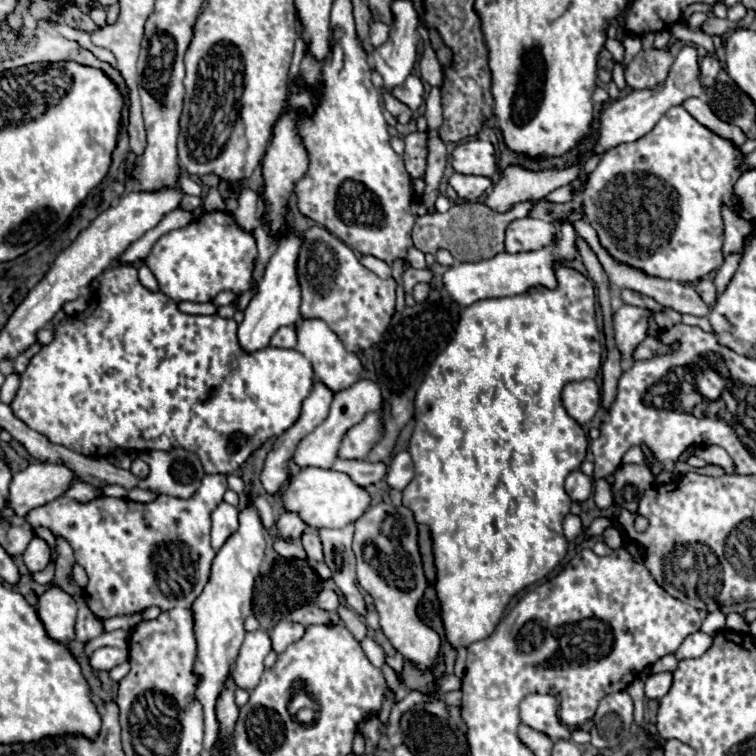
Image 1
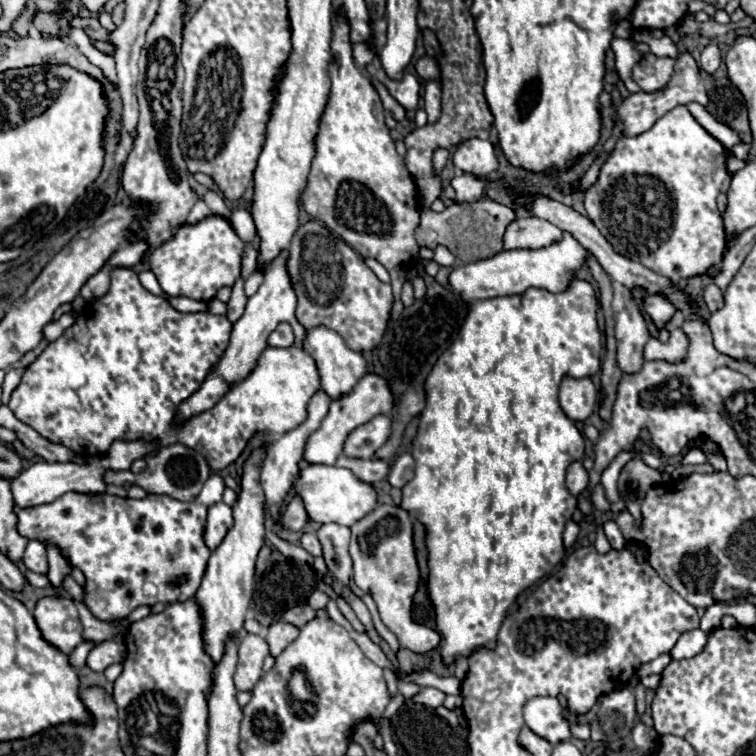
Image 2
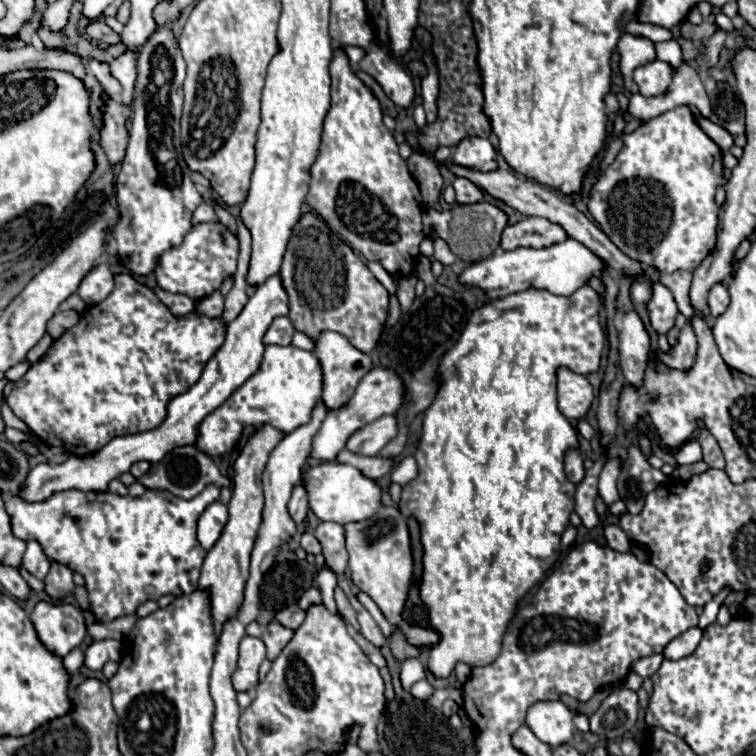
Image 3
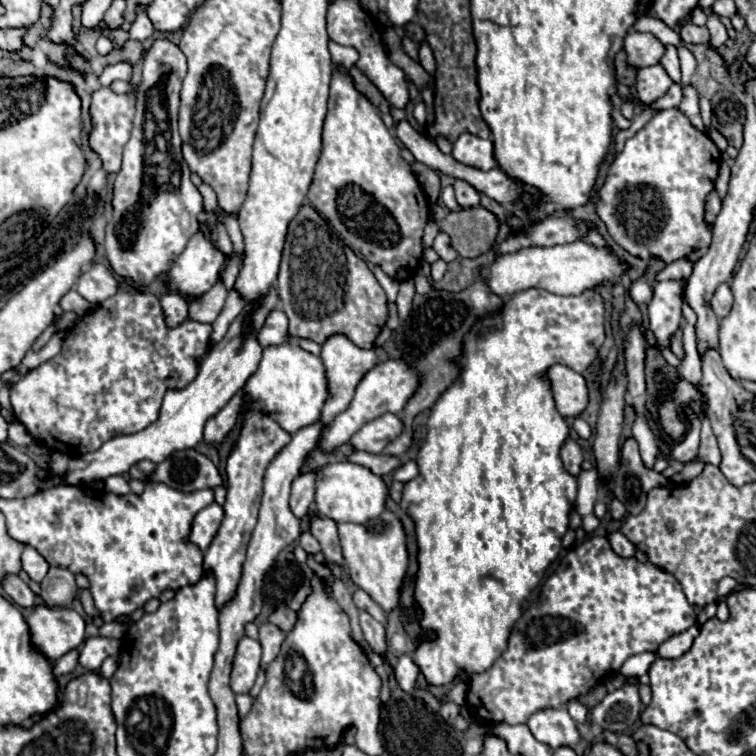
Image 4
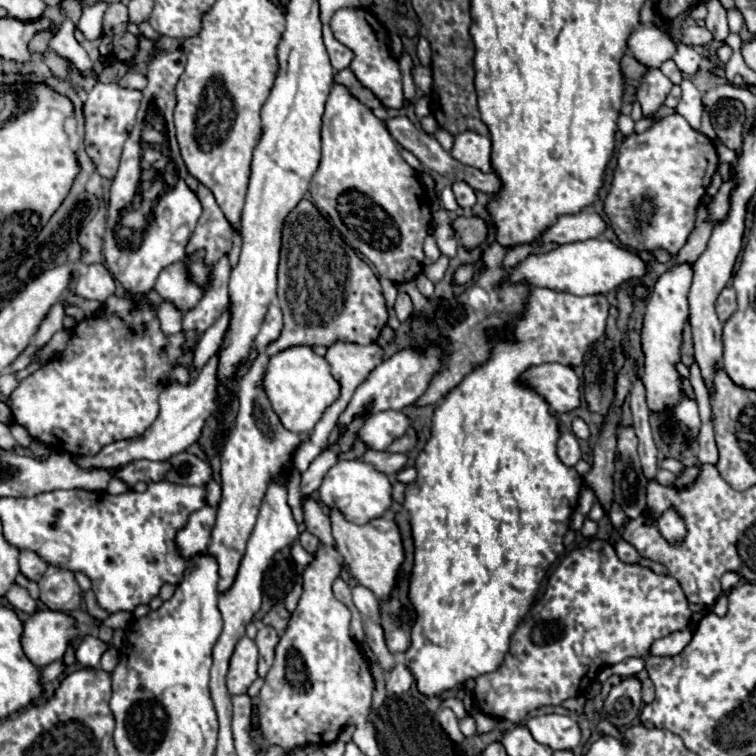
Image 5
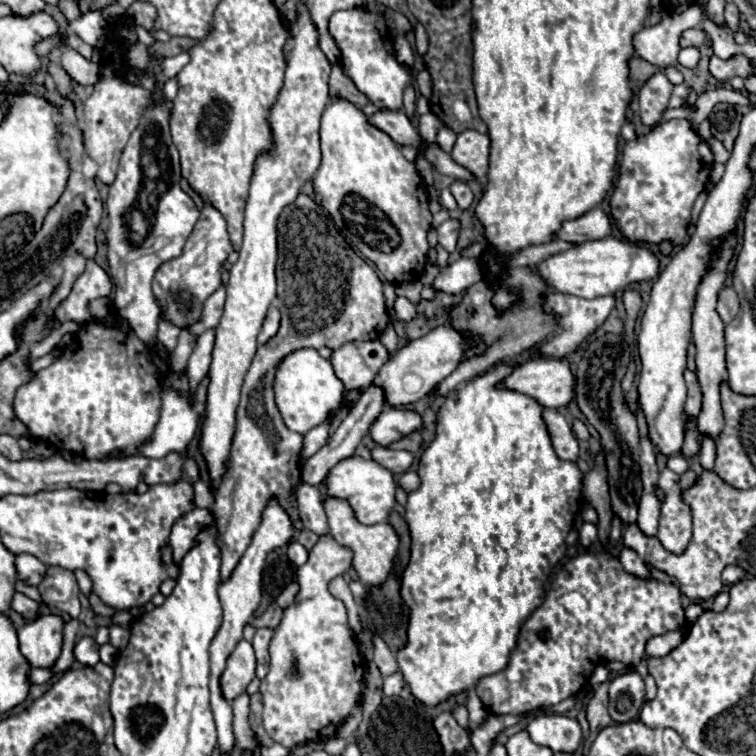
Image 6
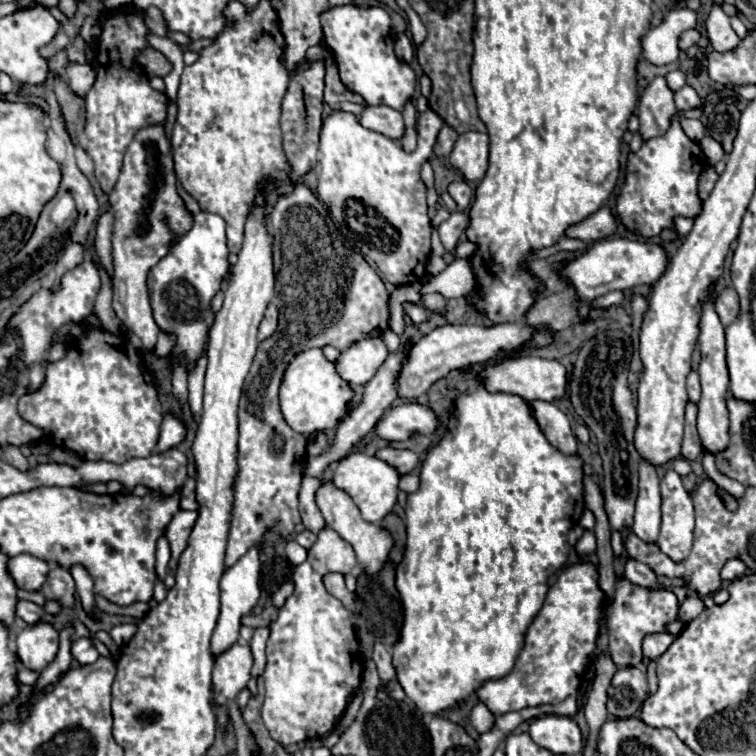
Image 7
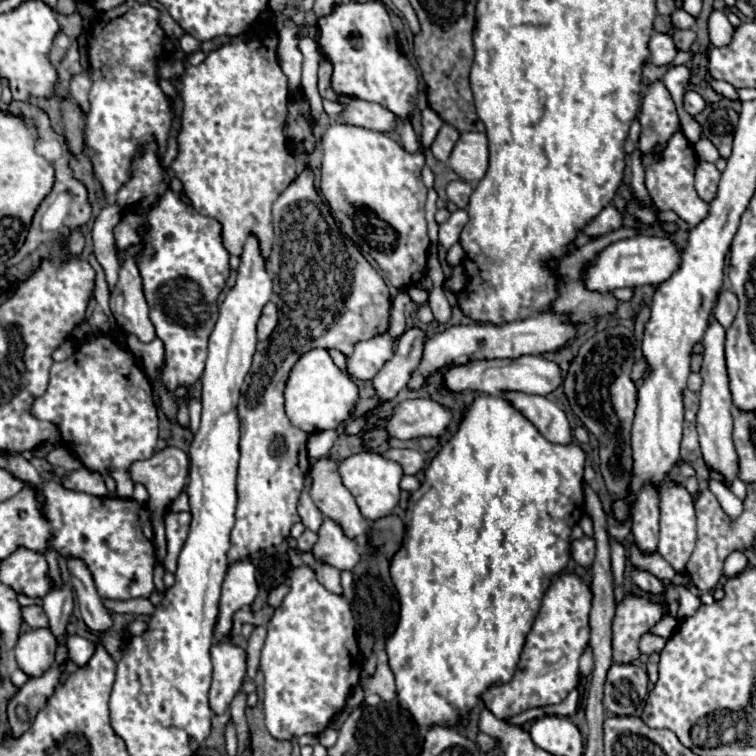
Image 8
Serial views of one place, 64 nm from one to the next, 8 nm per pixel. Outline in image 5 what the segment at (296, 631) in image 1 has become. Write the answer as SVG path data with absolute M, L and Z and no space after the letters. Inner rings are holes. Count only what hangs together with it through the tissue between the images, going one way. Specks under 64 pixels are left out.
M260 626L258 636L256 636L256 646L260 650L260 664L258 664L258 674L264 678L268 668L274 662L274 650L280 640L280 634L272 626Z

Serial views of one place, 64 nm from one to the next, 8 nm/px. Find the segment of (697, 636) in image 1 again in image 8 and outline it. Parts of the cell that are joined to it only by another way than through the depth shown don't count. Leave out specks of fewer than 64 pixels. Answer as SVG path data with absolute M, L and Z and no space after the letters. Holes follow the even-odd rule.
M644 634L642 638L640 638L640 652L642 654L646 654L646 656L650 656L650 654L658 654L658 652L662 652L662 648L666 646L666 638L662 638L662 636L656 636L656 634Z

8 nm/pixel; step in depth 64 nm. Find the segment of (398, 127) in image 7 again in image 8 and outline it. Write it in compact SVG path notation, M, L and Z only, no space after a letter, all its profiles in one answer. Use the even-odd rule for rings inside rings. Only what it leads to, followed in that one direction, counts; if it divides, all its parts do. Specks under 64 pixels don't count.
M344 98L340 100L344 104L348 104L348 110L342 112L336 122L348 122L354 126L362 126L368 130L376 130L376 132L394 132L398 128L398 118L396 114L392 114L388 108L380 106L380 104L372 104L366 100L358 100L358 98Z

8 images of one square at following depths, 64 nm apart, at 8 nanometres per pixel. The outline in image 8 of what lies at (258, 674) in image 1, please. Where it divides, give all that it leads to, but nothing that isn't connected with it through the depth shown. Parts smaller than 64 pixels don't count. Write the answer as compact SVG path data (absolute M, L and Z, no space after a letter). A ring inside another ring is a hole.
M224 642L212 646L212 688L210 688L210 708L222 714L232 698L240 692L246 680L246 648Z

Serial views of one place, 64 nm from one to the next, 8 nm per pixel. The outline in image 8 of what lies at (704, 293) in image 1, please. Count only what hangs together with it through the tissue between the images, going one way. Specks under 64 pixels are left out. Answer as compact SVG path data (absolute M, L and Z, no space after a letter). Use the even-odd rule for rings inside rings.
M726 290L726 292L720 292L718 300L716 300L716 306L714 306L714 318L724 326L728 328L734 318L736 318L736 312L738 312L738 298L732 290Z

